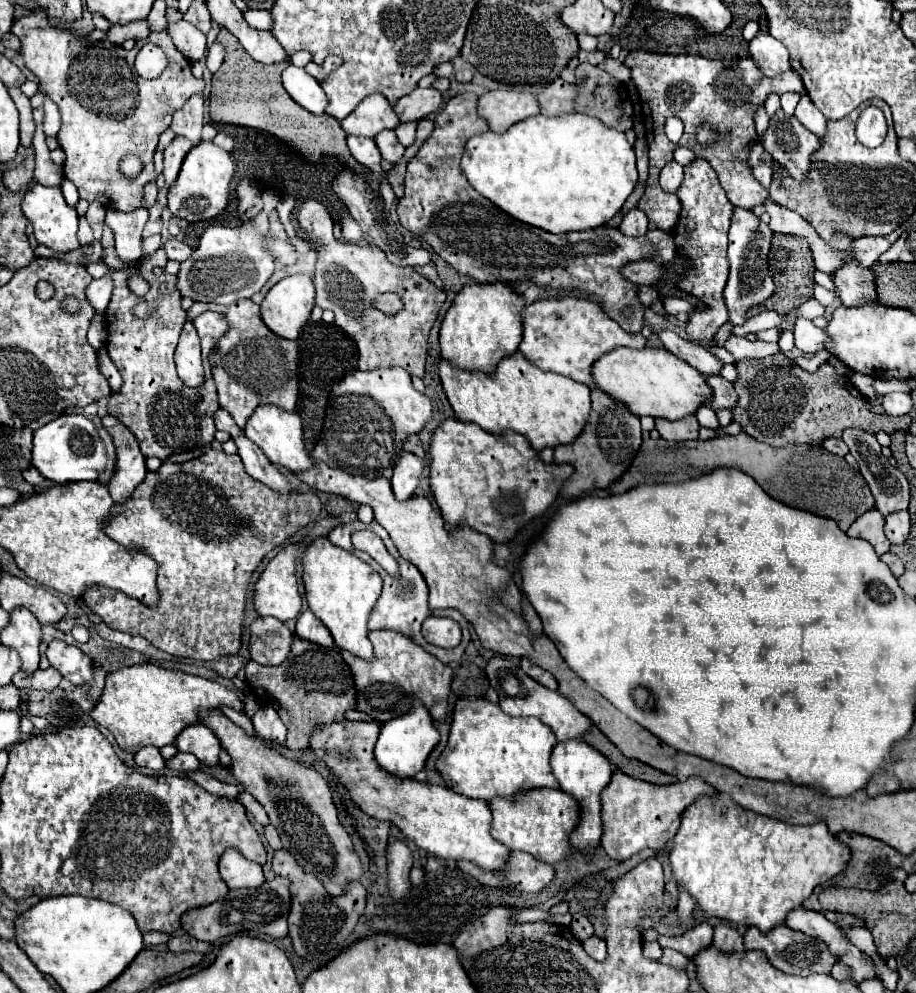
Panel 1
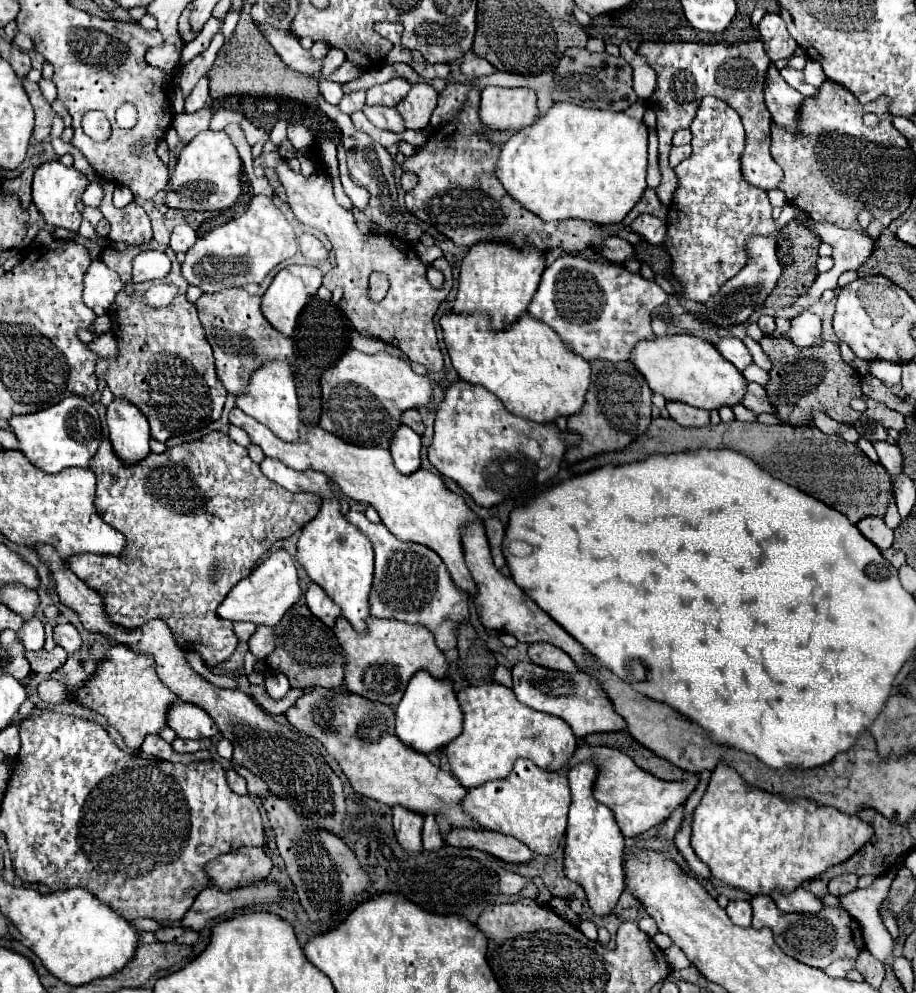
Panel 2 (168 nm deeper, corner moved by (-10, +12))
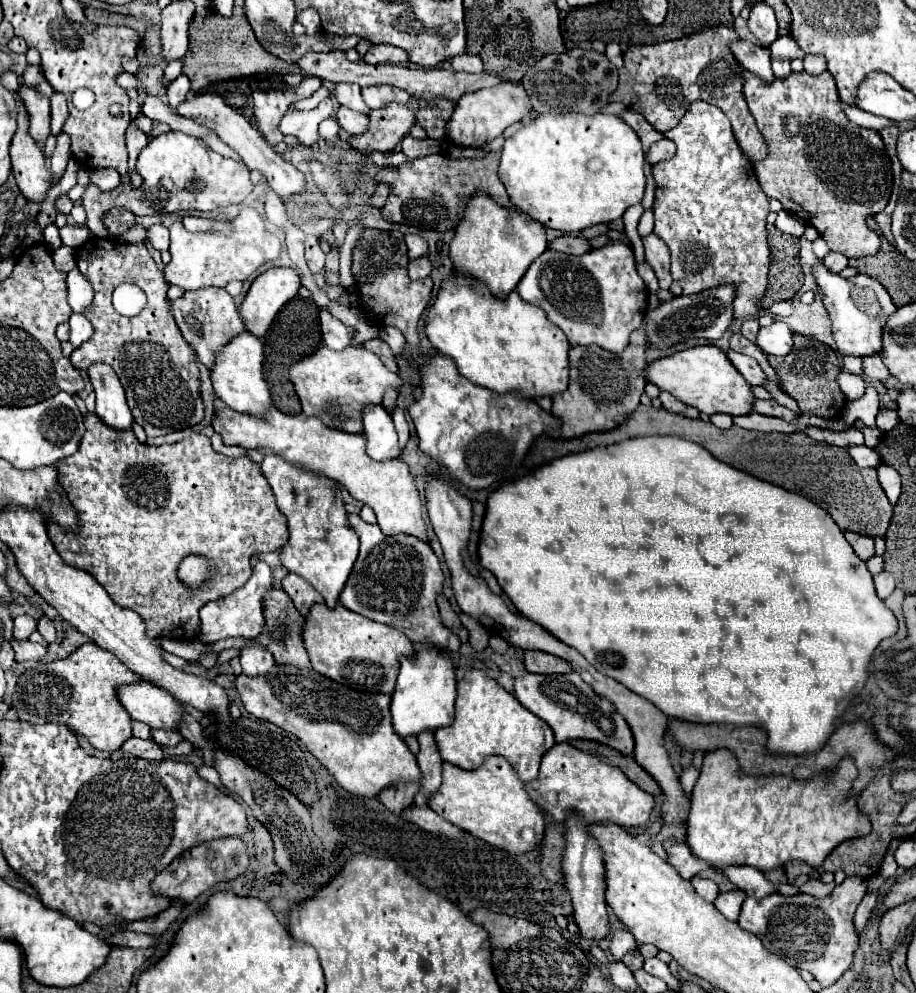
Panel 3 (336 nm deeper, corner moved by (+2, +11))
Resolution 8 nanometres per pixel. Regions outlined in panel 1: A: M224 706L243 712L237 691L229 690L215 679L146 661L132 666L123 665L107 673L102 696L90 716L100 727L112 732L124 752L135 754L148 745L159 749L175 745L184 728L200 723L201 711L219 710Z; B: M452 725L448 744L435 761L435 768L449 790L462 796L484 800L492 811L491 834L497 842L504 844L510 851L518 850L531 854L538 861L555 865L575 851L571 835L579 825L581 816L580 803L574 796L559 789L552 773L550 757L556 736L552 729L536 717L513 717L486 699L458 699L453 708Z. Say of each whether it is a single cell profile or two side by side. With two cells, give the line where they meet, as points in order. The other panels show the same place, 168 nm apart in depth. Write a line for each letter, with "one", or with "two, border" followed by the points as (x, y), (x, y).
A: one
B: two, border (558, 789), (549, 787), (536, 788), (512, 799), (494, 797), (488, 802)

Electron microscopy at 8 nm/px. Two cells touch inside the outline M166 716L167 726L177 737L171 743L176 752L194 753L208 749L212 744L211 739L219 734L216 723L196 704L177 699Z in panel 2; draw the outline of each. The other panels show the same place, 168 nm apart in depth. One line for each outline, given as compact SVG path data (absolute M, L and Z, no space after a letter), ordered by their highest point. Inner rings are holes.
M177 699L166 714L166 724L176 737L190 740L213 739L219 734L216 723L207 712L184 700Z
M180 737L175 738L175 740L173 740L171 743L172 748L176 752L181 753L183 752L194 753L197 752L197 750L208 749L211 744L212 741L209 738L202 738L202 740L190 740L182 739Z

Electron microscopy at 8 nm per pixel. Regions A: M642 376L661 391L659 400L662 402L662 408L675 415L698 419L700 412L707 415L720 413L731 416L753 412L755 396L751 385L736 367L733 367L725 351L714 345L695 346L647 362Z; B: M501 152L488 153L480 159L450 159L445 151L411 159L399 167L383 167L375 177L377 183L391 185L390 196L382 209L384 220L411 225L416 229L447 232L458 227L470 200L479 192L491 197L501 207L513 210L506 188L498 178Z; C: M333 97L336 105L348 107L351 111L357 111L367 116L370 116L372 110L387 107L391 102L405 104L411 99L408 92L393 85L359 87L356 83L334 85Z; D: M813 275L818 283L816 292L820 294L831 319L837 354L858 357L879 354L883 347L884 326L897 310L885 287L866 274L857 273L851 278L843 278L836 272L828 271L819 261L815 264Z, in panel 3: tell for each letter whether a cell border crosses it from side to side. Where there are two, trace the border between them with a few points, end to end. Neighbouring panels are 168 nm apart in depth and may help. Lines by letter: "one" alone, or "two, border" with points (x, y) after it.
A: two, border (661, 391), (669, 392), (681, 402), (688, 406), (693, 406), (699, 412)
B: one
C: two, border (361, 87), (361, 98), (373, 109)
D: one

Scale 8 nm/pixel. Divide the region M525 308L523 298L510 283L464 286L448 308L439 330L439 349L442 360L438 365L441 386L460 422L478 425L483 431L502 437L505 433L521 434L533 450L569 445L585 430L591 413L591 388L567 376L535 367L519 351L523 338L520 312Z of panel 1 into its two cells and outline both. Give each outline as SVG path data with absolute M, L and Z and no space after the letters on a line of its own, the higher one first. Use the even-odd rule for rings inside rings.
M472 283L464 286L441 323L441 358L456 369L495 374L501 360L519 351L523 338L520 315L523 308L523 298L515 293L510 283Z
M520 351L501 360L493 375L456 369L444 359L437 371L457 421L478 425L495 437L509 432L521 434L536 452L573 444L590 418L591 388L538 369Z

